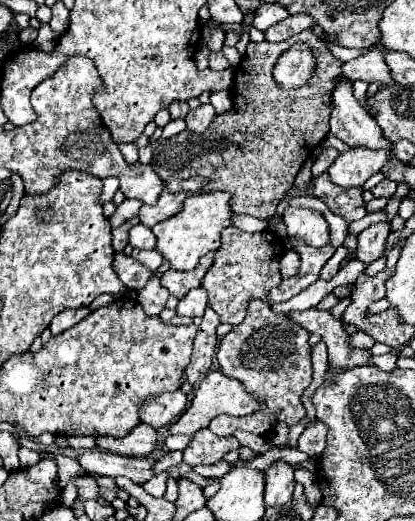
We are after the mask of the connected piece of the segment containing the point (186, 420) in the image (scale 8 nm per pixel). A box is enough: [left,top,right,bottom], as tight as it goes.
[170,370,262,436]

